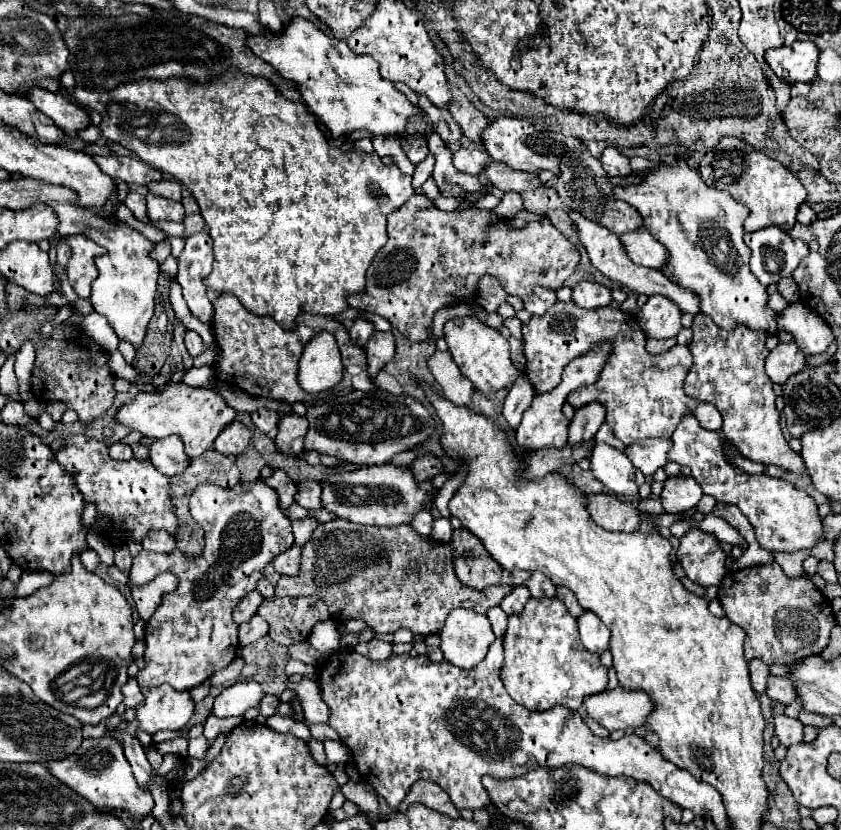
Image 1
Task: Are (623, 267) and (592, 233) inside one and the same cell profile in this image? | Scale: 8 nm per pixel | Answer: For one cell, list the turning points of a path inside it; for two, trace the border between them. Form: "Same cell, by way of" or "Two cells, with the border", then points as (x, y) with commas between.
Same cell, by way of (602, 264), (588, 241)

